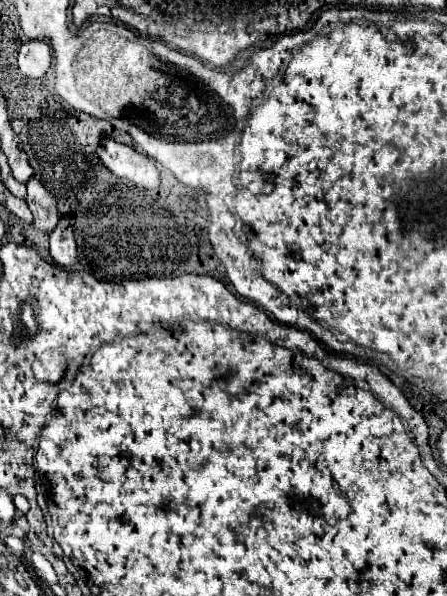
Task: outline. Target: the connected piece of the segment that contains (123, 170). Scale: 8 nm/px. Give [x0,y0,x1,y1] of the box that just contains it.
[97,137,159,189]

